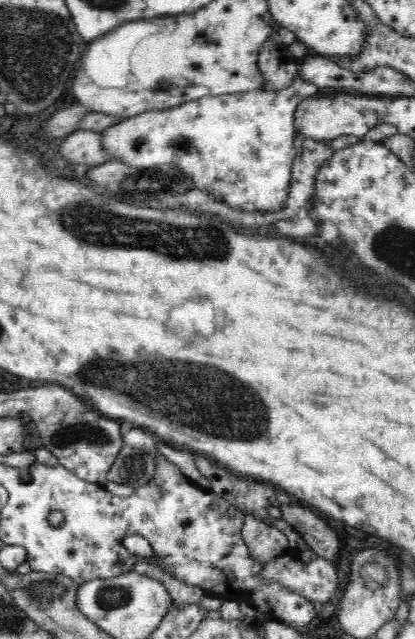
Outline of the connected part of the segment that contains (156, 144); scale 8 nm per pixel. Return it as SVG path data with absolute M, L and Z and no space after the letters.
M297 75L293 83L283 91L246 91L244 93L224 94L222 96L202 97L201 99L188 101L186 104L181 104L171 109L153 110L150 113L142 113L142 115L137 115L136 117L126 118L126 121L120 121L116 125L108 126L108 129L103 129L104 131L101 132L102 148L113 159L121 161L126 165L132 165L138 169L152 169L158 167L158 165L166 165L166 163L173 164L187 179L194 181L195 189L211 193L216 201L221 201L230 208L242 210L242 212L259 212L264 214L278 212L283 209L284 203L286 203L286 197L290 195L291 171L294 155L296 155L294 151L295 140L298 135L295 128L295 112L297 106L304 101L313 100L318 93L318 88L301 79L301 75Z

